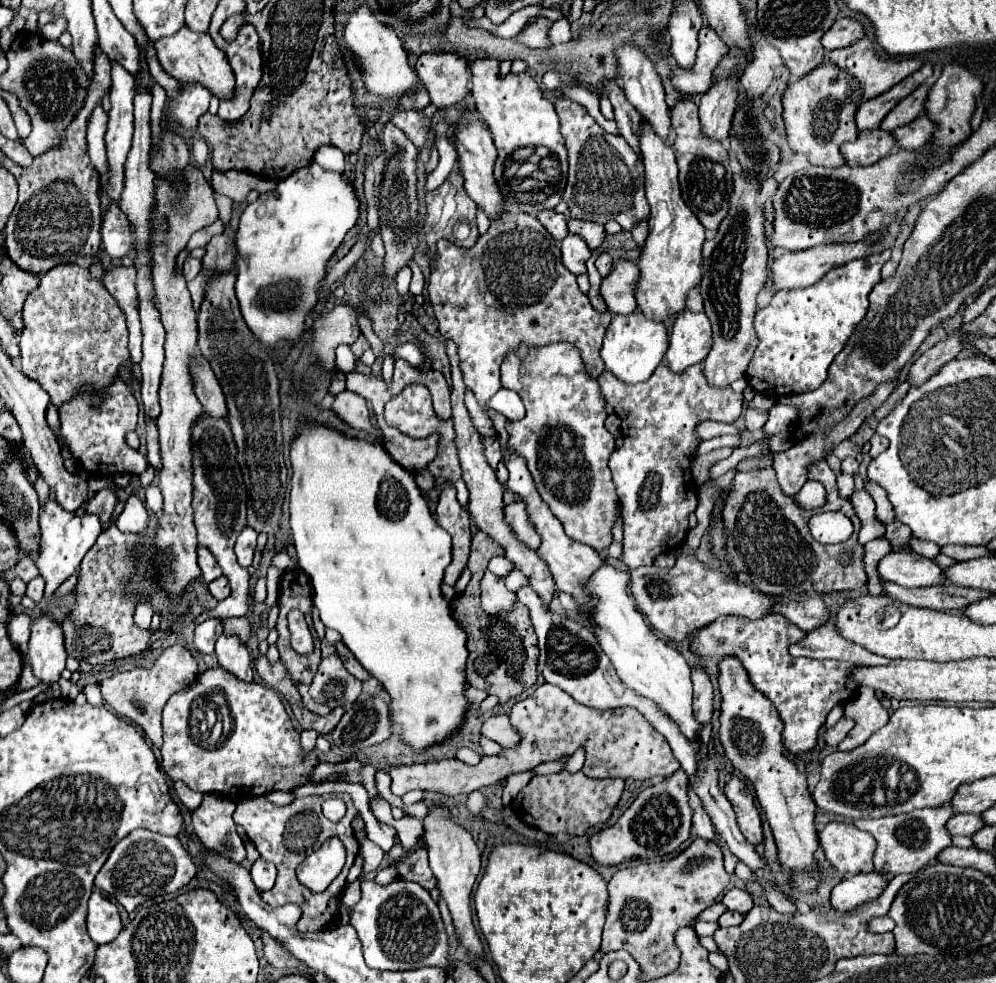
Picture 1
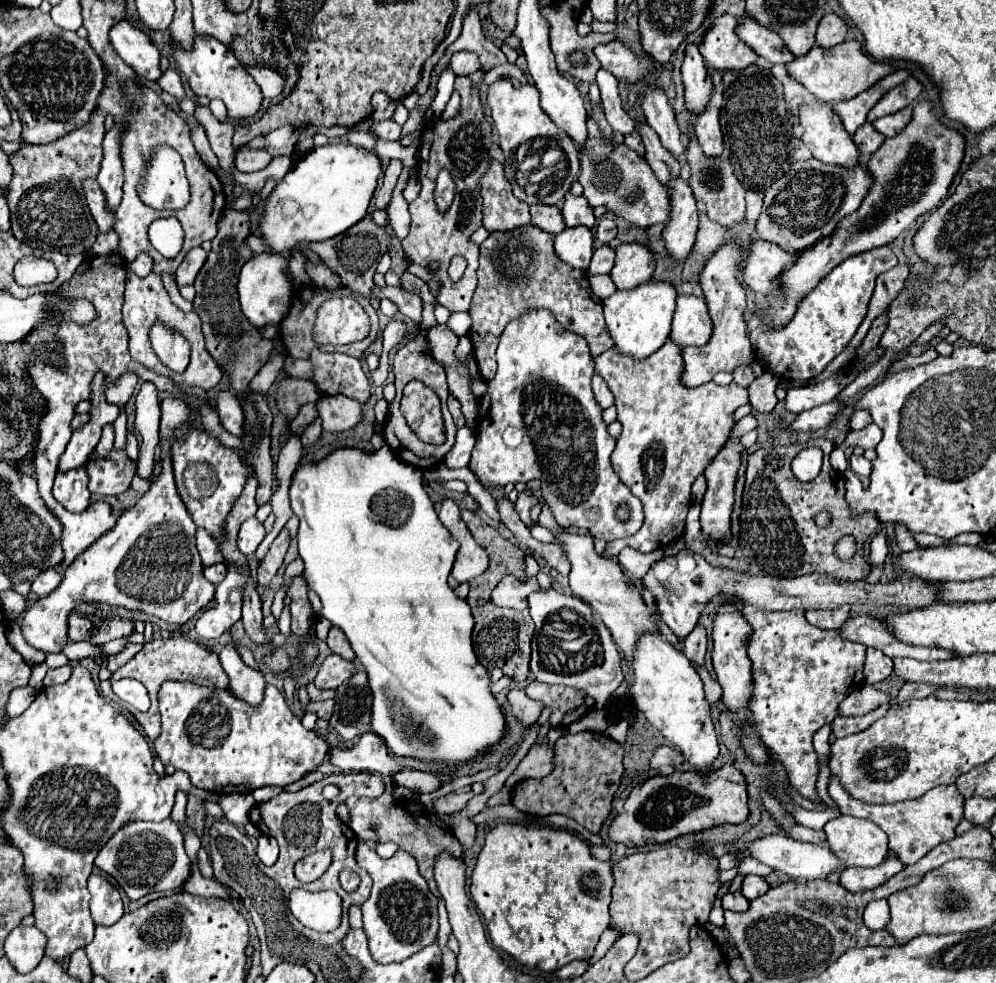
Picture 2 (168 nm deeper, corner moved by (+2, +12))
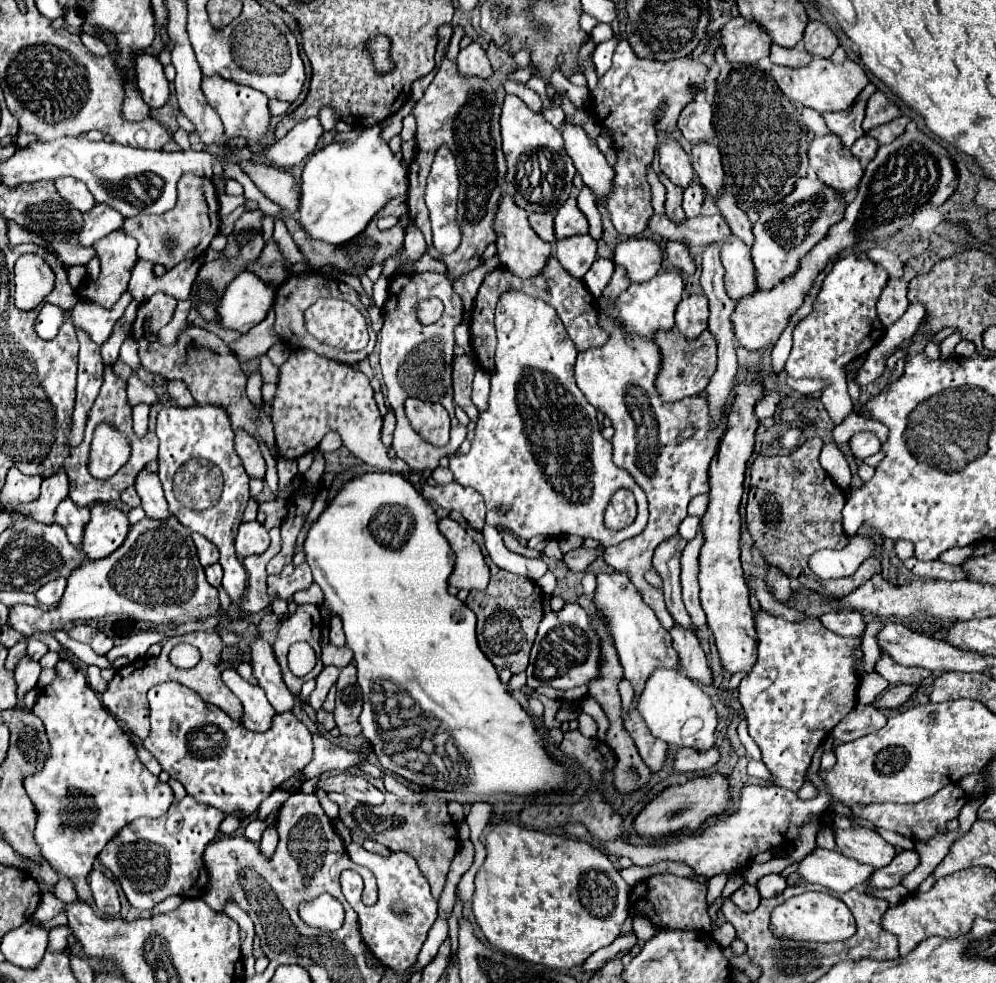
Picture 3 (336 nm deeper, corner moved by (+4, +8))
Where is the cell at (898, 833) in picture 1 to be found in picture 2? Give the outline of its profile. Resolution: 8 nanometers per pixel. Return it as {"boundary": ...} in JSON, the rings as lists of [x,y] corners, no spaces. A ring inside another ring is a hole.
{"boundary":[[[837,775],[829,777],[829,795],[837,801],[839,811],[843,815],[851,817],[863,817],[877,823],[889,837],[889,851],[891,855],[903,859],[905,865],[911,865],[919,861],[923,855],[927,855],[933,847],[937,847],[943,841],[949,841],[955,837],[955,827],[959,825],[963,817],[963,795],[957,791],[955,785],[939,785],[931,791],[927,791],[923,797],[913,801],[901,801],[901,803],[863,803],[855,797],[851,797],[839,783]]]}

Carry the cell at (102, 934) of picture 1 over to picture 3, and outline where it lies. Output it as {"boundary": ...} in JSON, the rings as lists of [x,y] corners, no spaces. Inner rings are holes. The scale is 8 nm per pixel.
{"boundary":[[[93,871],[89,875],[89,885],[95,897],[97,911],[103,915],[117,915],[121,907],[119,907],[119,895],[113,879],[105,877],[101,871]]]}

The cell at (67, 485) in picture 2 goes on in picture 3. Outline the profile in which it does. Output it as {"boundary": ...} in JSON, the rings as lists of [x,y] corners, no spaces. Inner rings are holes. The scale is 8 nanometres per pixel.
{"boundary":[[[65,497],[65,501],[61,501],[57,505],[55,521],[61,523],[61,527],[65,529],[67,537],[69,537],[69,541],[75,547],[79,547],[81,545],[83,527],[89,521],[89,507],[77,507],[77,503],[73,503],[69,497]]]}

